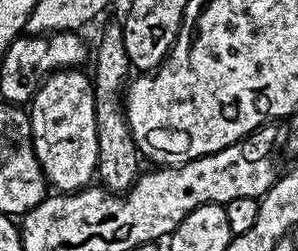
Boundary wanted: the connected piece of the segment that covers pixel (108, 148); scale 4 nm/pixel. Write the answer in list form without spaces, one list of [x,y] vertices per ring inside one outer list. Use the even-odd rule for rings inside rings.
[[[119,21],[110,22],[103,28],[98,44],[94,46],[93,64],[95,132],[98,134],[97,177],[105,189],[124,193],[139,178],[142,167],[138,164],[140,153],[134,144],[133,134],[129,130],[128,118],[124,112],[122,91],[131,75],[132,65],[126,55],[123,25]]]

